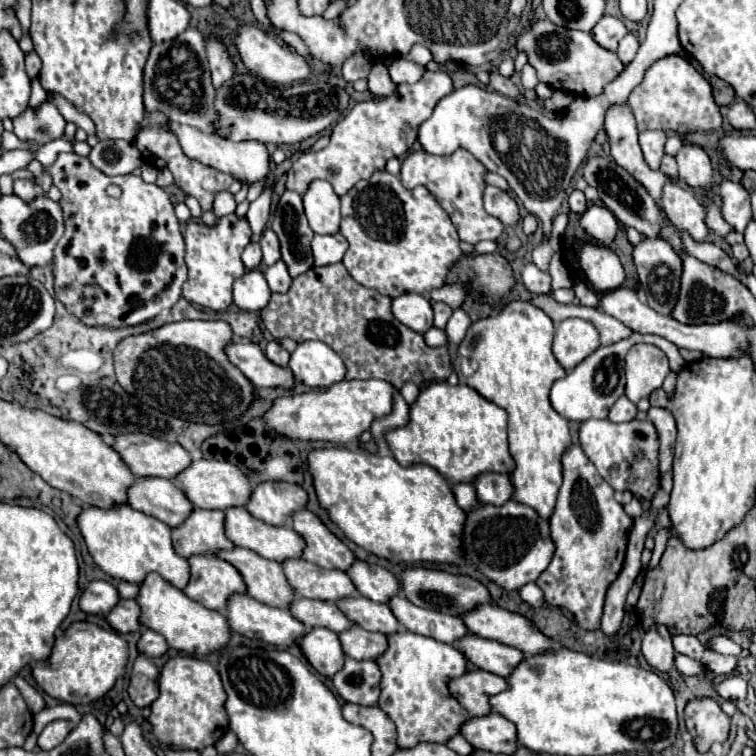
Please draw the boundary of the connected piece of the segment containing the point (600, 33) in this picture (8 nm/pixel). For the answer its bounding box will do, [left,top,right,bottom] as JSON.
[592,16,628,52]

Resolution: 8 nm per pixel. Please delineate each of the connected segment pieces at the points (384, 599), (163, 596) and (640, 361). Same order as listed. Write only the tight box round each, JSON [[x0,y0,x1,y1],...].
[[346,560,400,604],[136,572,230,658],[626,344,670,404]]

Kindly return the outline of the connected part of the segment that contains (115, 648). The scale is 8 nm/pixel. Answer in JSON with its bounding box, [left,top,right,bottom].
[32,622,128,704]

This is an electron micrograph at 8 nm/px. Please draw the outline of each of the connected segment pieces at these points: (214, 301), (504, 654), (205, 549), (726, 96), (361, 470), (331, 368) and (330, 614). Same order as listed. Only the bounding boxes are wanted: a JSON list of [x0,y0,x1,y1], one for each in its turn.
[[182,214,252,312],[458,634,524,678],[172,508,234,558],[690,58,736,106],[308,448,466,564],[288,340,346,388],[290,598,352,632]]

